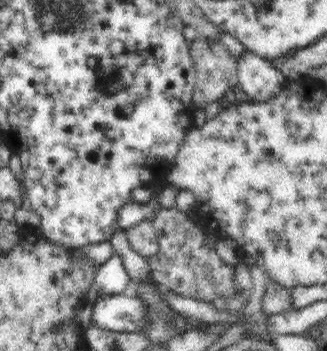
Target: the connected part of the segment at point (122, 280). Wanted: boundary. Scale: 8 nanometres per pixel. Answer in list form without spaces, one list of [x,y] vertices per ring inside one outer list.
[[[115,251],[108,261],[98,265],[95,280],[90,285],[88,293],[86,293],[86,299],[88,303],[92,304],[93,309],[95,299],[99,295],[122,295],[128,287],[128,282],[128,272],[124,267],[122,258]]]

